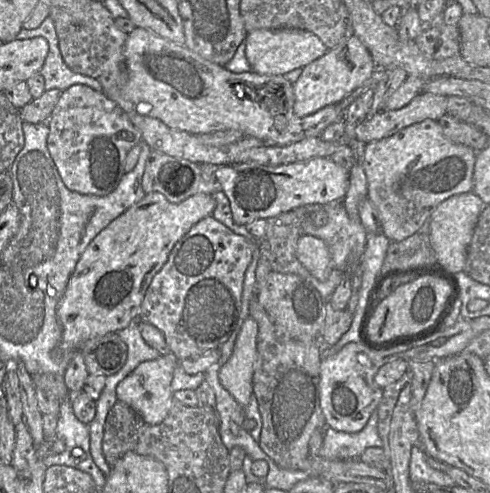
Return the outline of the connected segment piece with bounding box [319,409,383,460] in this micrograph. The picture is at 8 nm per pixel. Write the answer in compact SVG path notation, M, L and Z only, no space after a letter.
M376 409L366 426L358 433L339 432L327 427L324 431L319 456L336 460L358 459L367 448L382 446L383 442L378 433Z

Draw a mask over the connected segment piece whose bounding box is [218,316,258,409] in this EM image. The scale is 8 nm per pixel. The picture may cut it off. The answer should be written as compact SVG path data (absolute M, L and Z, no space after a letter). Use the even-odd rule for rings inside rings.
M248 316L242 324L230 358L218 372L221 385L244 409L253 394L252 379L257 359L257 322Z

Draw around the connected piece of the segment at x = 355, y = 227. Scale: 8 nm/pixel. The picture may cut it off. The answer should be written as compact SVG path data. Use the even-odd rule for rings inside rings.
M342 201L329 203L323 206L327 214L327 222L322 226L314 226L311 222L306 221L303 223L303 234L320 238L327 244L334 268L327 280L317 280L302 266L297 259L294 259L289 263L278 263L274 261L271 266L271 271L300 276L309 282L319 292L323 300L329 300L335 288L347 275L349 267L359 264L360 258L366 246L367 232L360 220L351 220L349 218Z

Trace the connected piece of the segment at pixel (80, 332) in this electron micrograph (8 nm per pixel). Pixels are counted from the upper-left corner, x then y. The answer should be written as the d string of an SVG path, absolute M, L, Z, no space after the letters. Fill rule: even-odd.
M152 192L128 208L99 232L89 243L72 273L56 314L62 328L61 340L52 350L53 359L72 357L84 343L107 333L117 333L131 321L139 319L145 292L155 274L166 263L174 245L201 219L212 215L216 201L212 194L198 193L180 203L169 202L162 194Z

